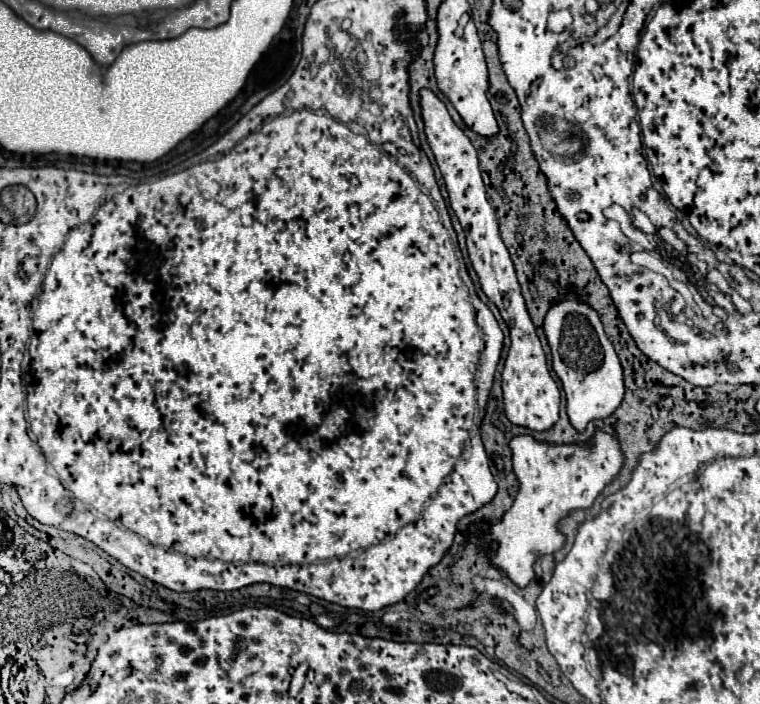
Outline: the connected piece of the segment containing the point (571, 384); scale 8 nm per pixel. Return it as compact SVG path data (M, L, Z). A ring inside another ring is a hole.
M572 292L566 294L566 298L562 302L552 304L552 308L548 310L546 320L544 320L544 332L546 332L548 344L552 348L552 370L560 378L564 394L566 394L566 414L570 418L570 424L578 432L584 432L588 422L608 418L620 406L620 402L624 398L624 378L622 378L620 360L614 352L612 342L604 334L598 314L588 304L576 302L576 296Z

